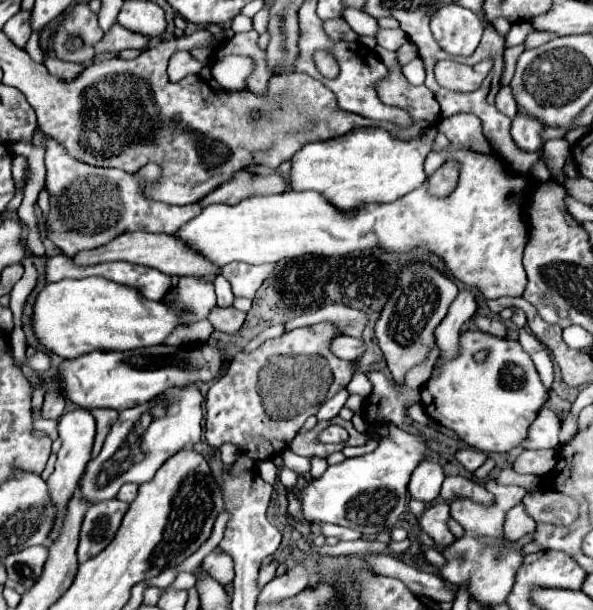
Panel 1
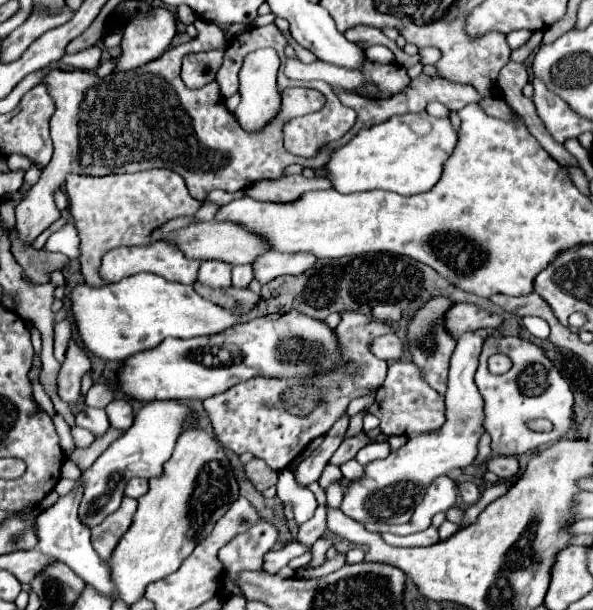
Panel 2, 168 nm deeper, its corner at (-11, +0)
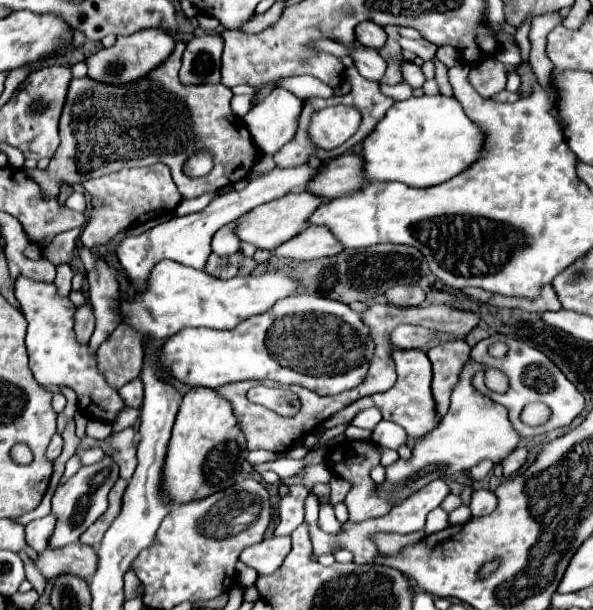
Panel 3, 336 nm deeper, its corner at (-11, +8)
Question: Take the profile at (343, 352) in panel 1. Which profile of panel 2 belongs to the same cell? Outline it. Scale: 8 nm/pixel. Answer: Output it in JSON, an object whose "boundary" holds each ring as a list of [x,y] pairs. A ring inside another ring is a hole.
{"boundary":[[[397,334],[391,336],[379,336],[379,340],[373,340],[371,352],[381,360],[399,360],[405,352],[405,340]]]}

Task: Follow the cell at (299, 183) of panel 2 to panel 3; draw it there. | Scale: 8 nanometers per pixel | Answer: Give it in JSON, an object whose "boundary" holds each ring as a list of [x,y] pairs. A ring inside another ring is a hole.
{"boundary":[[[343,154],[323,164],[323,172],[319,172],[319,176],[315,176],[305,190],[331,200],[357,190],[361,184],[361,158],[357,154]]]}

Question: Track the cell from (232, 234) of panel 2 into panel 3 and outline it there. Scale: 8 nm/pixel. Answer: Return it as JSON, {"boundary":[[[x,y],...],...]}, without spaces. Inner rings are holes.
{"boundary":[[[289,192],[287,196],[281,196],[281,198],[273,200],[273,202],[261,204],[259,208],[253,208],[245,216],[241,216],[237,220],[235,234],[239,236],[241,242],[249,242],[255,248],[261,248],[261,250],[269,250],[271,252],[279,244],[283,244],[283,242],[291,240],[295,234],[299,234],[305,228],[307,218],[313,214],[313,210],[321,202],[323,202],[321,198],[317,198],[317,196],[309,194],[309,192]]]}

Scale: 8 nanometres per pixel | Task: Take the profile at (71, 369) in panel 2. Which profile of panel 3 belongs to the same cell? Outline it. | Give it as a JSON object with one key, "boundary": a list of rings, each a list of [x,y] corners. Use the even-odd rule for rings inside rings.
{"boundary":[[[81,306],[75,310],[75,336],[79,338],[79,344],[87,344],[95,328],[95,316],[89,306]]]}

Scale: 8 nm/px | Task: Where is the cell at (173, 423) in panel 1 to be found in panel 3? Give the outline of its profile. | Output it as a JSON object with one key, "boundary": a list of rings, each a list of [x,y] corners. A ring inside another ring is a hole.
{"boundary":[[[105,454],[105,458],[99,464],[81,466],[75,476],[61,482],[61,486],[53,496],[53,514],[57,516],[57,526],[49,546],[61,548],[65,544],[79,542],[79,536],[107,510],[107,504],[109,504],[107,494],[113,488],[117,478],[119,478],[119,466],[115,464],[115,460],[111,460],[109,454]]]}

